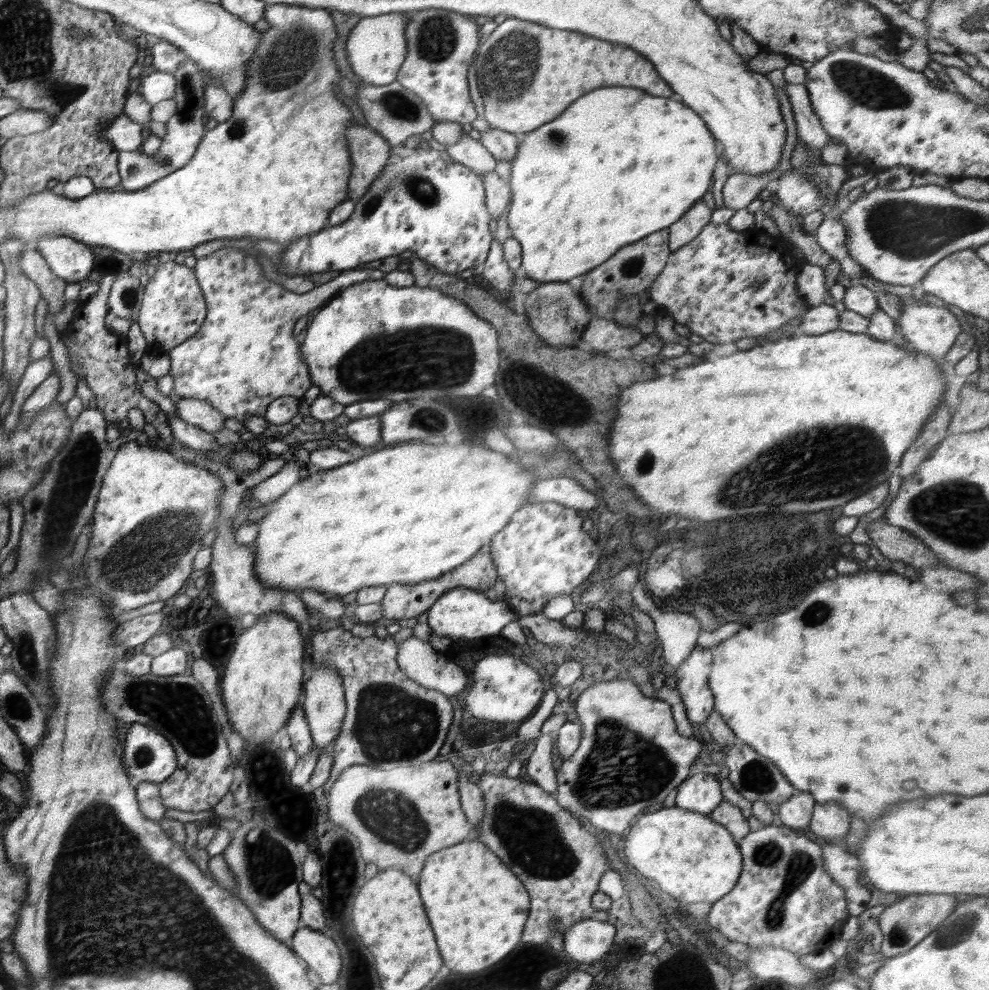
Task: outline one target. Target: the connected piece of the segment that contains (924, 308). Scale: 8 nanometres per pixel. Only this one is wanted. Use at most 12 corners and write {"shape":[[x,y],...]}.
{"shape":[[902,306],[895,330],[913,350],[943,358],[962,332],[952,312]]}

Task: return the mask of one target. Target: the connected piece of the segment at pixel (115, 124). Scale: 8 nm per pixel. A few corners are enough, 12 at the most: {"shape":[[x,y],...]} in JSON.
{"shape":[[123,112],[103,130],[118,152],[138,152],[144,126]]}

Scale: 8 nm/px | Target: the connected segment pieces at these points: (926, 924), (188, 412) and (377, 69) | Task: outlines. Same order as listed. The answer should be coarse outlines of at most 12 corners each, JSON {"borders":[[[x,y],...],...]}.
{"borders":[[[912,894],[879,917],[886,959],[924,940],[956,895]],[[181,398],[176,414],[210,434],[226,416],[206,401]],[[410,14],[362,18],[346,41],[363,82],[396,80]]]}

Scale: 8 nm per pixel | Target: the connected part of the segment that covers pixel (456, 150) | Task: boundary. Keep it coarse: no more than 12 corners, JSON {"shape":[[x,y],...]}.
{"shape":[[468,134],[445,151],[481,176],[497,159],[482,141]]}

